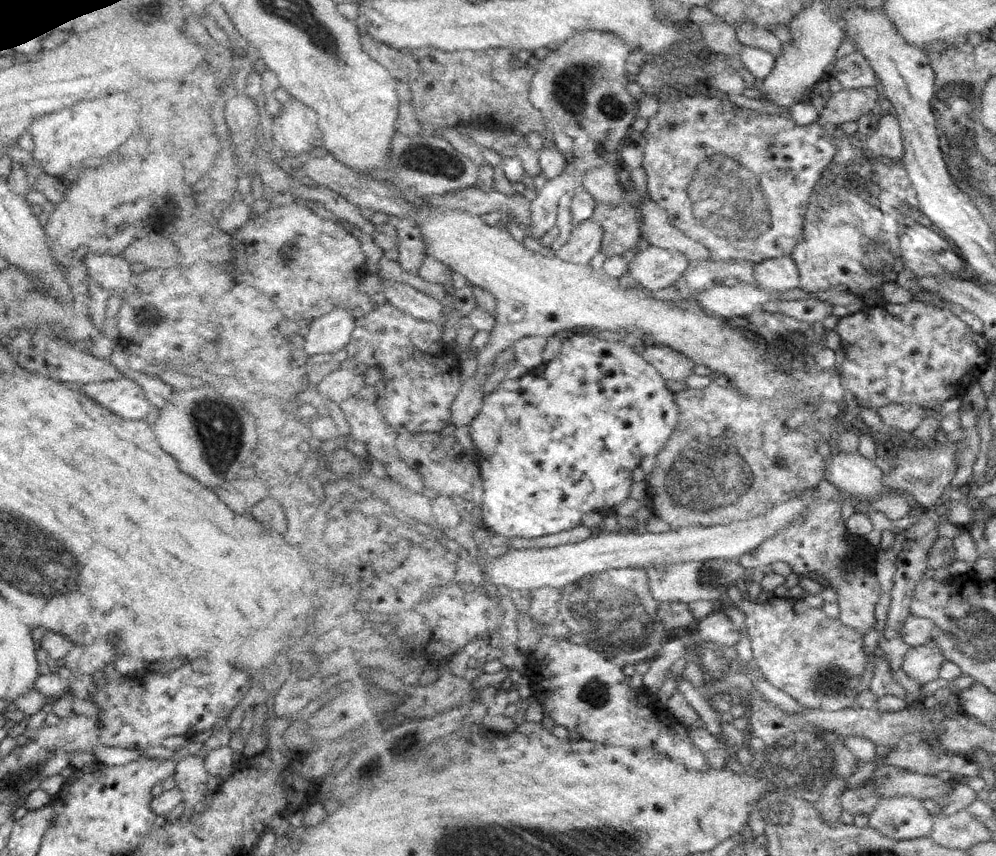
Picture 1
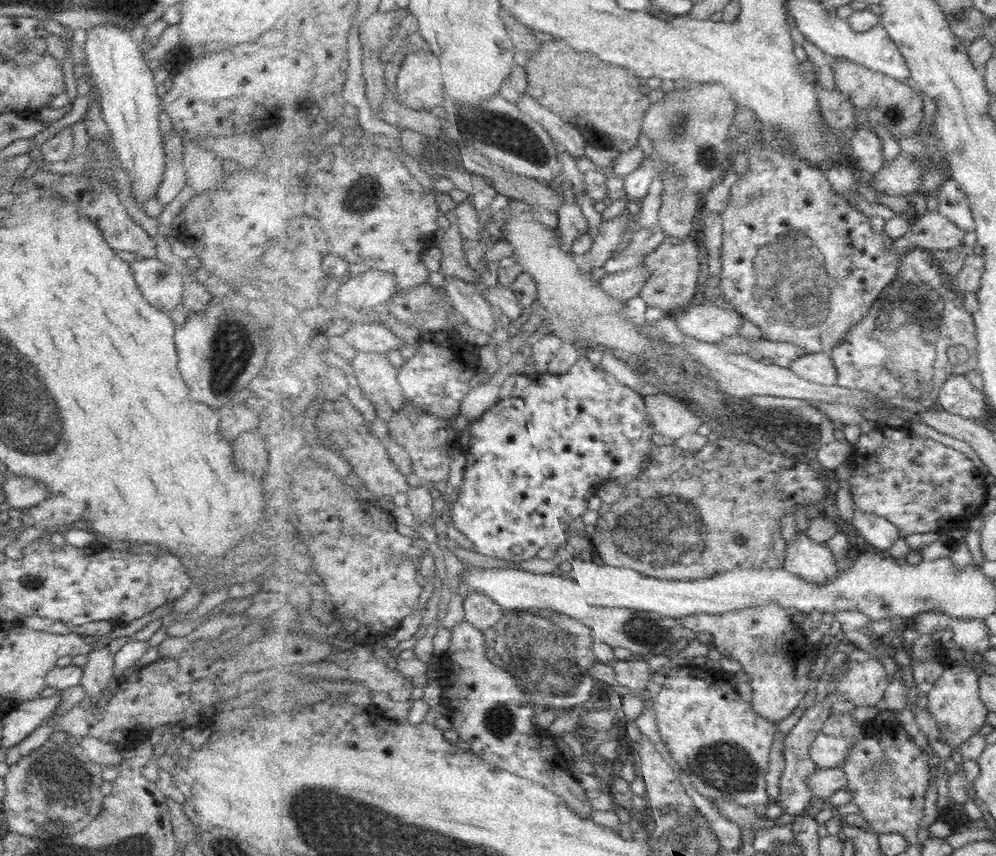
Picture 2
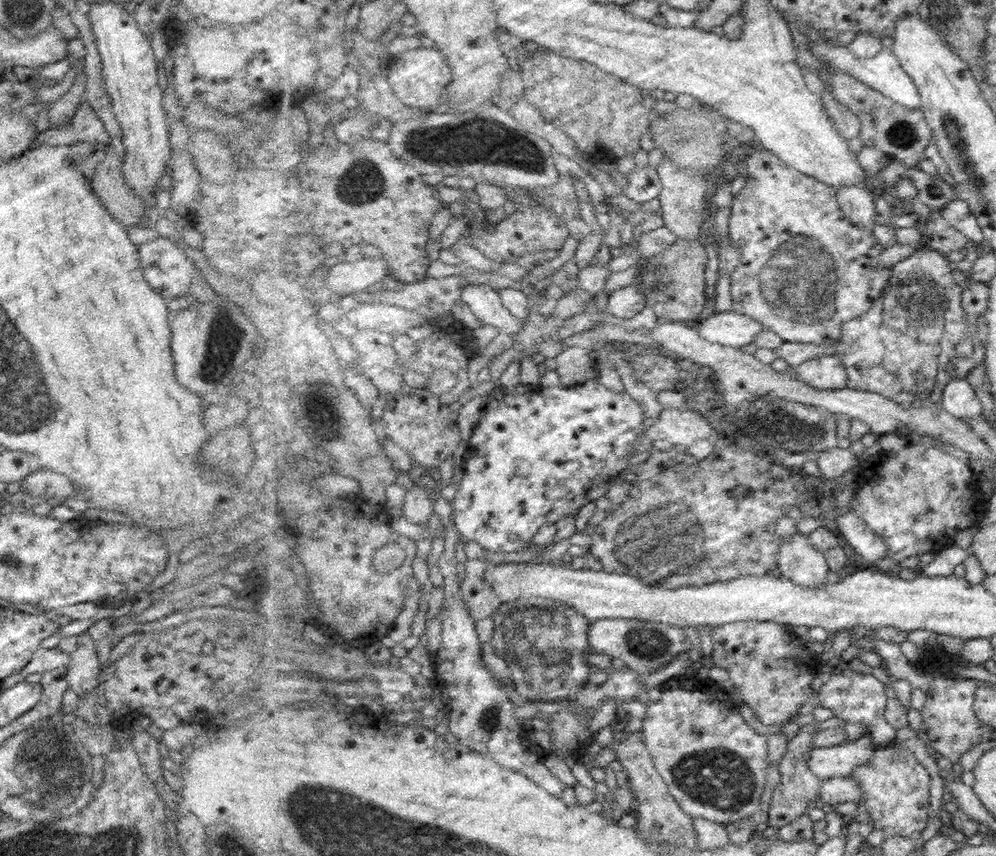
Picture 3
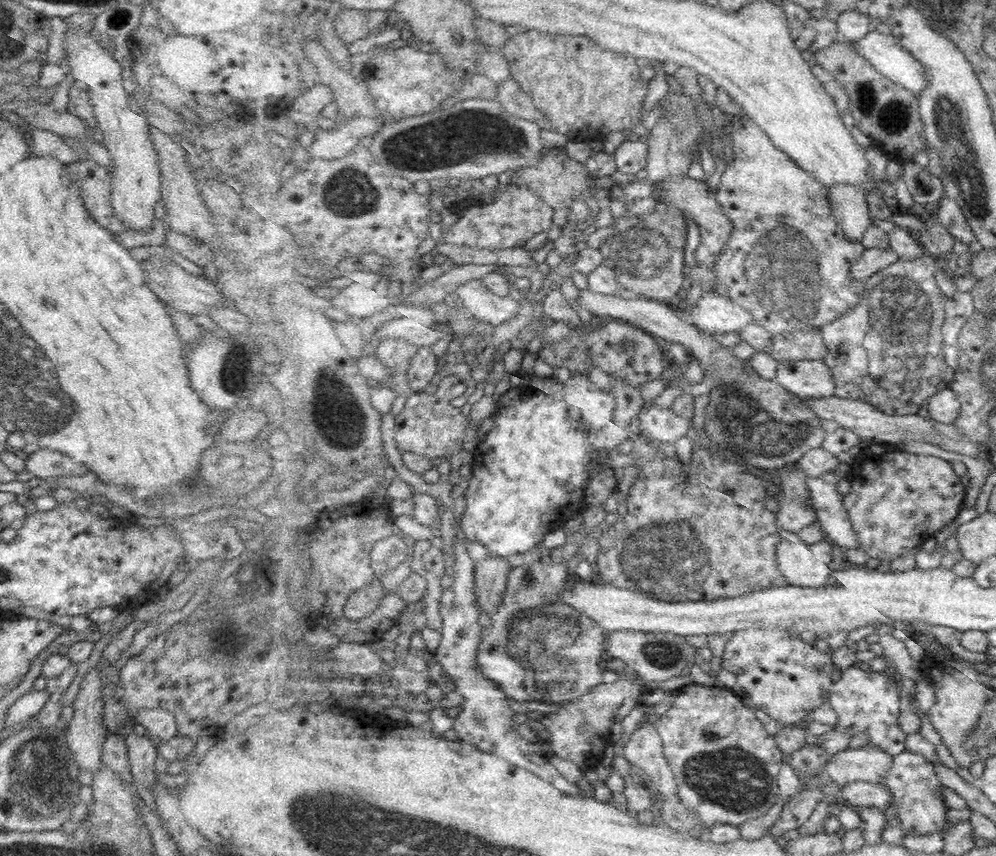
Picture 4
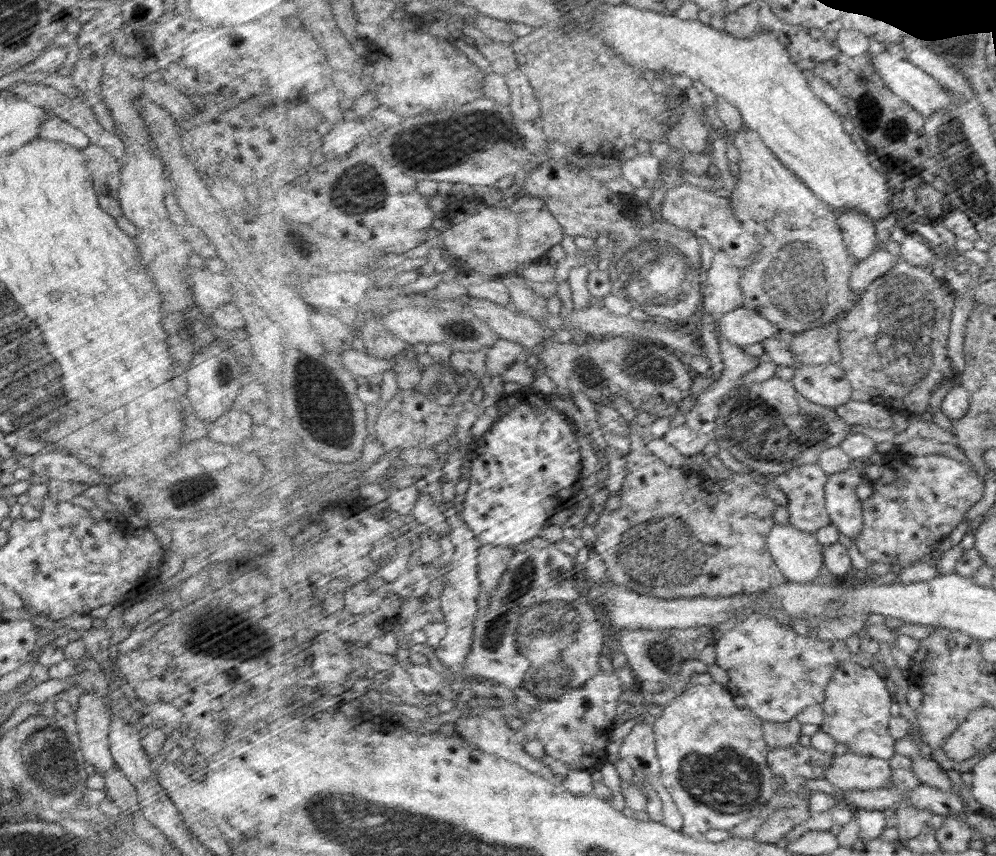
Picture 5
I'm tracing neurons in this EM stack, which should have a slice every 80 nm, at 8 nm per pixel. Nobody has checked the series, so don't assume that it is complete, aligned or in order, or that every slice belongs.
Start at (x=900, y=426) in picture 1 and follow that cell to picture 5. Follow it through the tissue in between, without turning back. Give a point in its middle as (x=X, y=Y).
(x=846, y=510)

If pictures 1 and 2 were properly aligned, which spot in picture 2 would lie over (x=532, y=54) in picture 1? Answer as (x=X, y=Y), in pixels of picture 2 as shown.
(x=656, y=84)

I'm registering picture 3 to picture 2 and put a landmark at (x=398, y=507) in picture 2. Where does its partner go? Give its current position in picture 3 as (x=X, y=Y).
(x=393, y=503)

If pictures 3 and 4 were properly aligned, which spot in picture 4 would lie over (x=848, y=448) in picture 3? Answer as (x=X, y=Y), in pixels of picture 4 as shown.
(x=831, y=452)

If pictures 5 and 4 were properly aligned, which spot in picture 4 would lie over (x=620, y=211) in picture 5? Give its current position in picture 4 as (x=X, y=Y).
(x=607, y=192)

